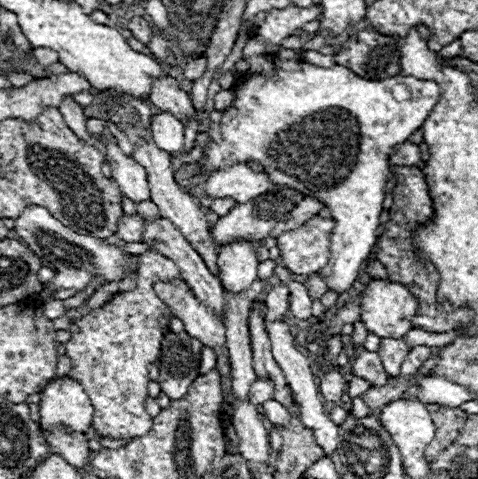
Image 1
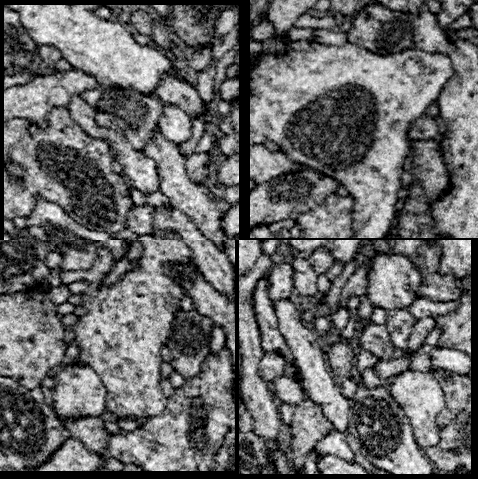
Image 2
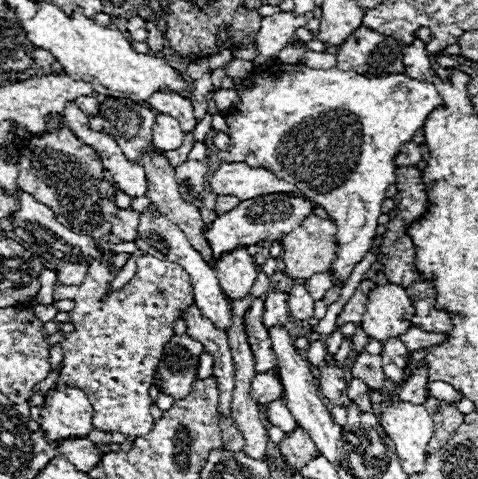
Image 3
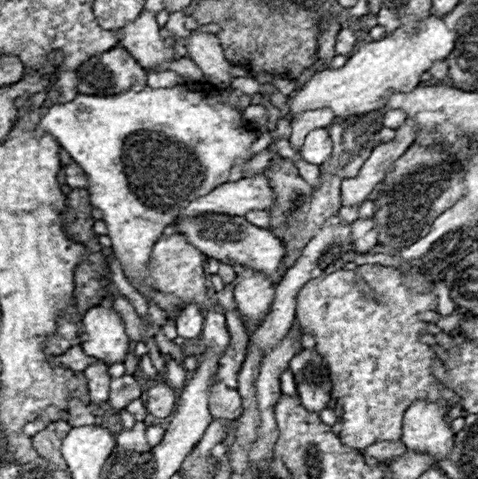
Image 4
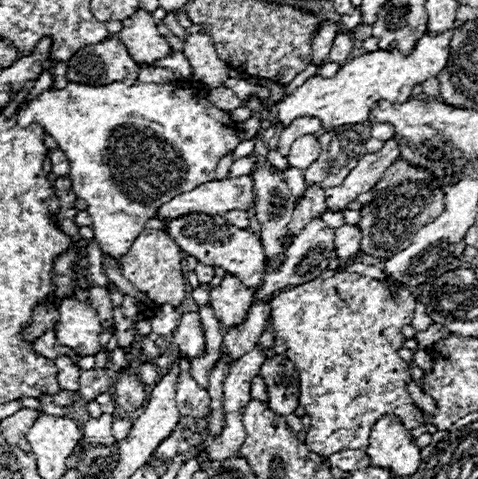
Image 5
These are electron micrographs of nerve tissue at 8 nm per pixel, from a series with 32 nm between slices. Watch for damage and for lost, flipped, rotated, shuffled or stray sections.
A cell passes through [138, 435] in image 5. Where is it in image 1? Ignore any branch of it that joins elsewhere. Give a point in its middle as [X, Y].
[299, 373]

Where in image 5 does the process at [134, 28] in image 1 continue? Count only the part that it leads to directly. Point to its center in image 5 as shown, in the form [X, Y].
[341, 46]

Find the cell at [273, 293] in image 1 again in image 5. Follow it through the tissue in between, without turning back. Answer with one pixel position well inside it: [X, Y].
[188, 335]

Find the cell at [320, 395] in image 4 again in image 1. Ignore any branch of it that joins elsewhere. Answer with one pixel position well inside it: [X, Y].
[179, 363]

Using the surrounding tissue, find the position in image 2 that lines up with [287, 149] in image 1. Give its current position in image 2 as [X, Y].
[303, 129]

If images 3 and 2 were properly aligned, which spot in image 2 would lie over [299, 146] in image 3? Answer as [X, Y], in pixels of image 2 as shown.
[315, 125]

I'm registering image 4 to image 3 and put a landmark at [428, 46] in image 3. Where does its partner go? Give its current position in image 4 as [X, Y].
[53, 69]

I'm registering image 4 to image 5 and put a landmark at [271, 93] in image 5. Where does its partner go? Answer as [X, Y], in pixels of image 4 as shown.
[280, 90]

